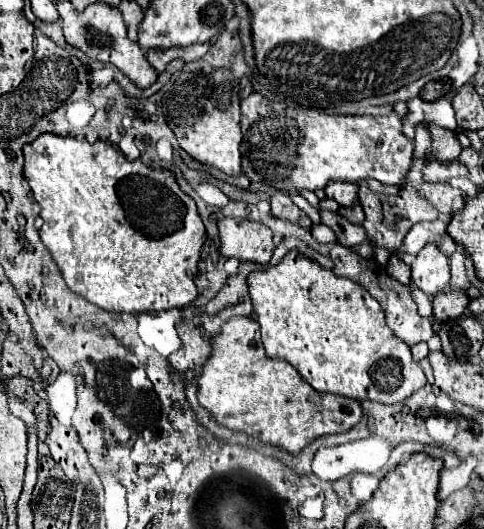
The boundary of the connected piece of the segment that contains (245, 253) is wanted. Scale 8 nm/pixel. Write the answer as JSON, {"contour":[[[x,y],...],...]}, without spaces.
{"contour":[[[220,218],[220,252],[240,262],[266,264],[272,258],[272,230],[250,218]]]}

